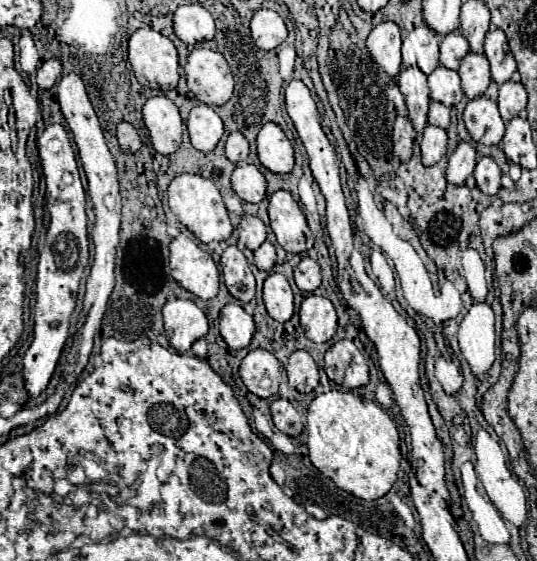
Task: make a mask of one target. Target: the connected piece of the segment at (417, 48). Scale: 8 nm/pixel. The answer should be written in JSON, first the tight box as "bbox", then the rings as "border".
{"bbox":[403,27,439,75],"border":[[[415,27],[403,39],[403,67],[417,65],[425,75],[439,65],[439,35],[429,27]]]}

